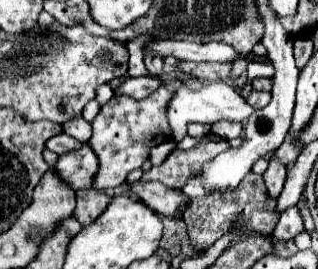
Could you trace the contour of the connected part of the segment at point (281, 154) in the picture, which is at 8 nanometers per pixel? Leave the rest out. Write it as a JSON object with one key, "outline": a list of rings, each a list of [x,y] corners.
{"outline":[[[288,135],[286,141],[284,141],[284,145],[278,147],[278,151],[274,153],[274,159],[288,165],[288,163],[294,163],[298,155],[300,155],[300,149],[294,149],[294,145],[290,145],[290,135]]]}

